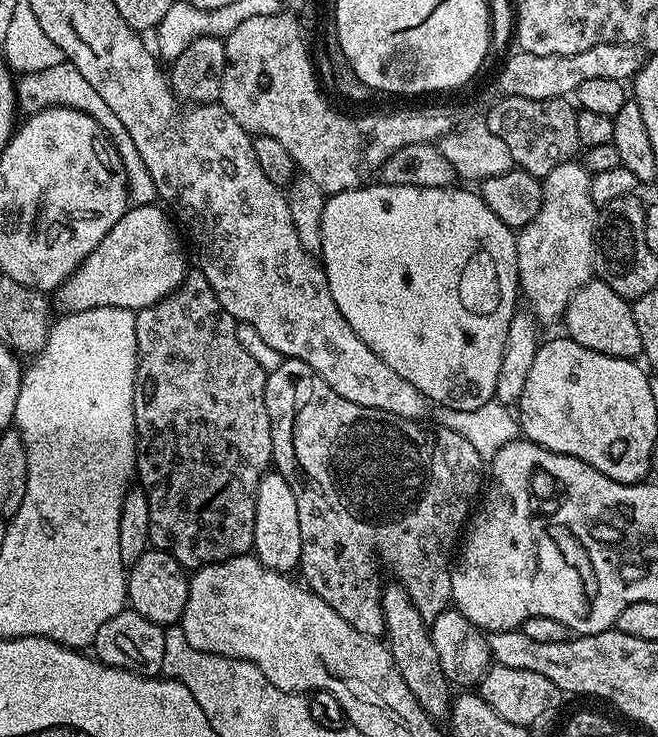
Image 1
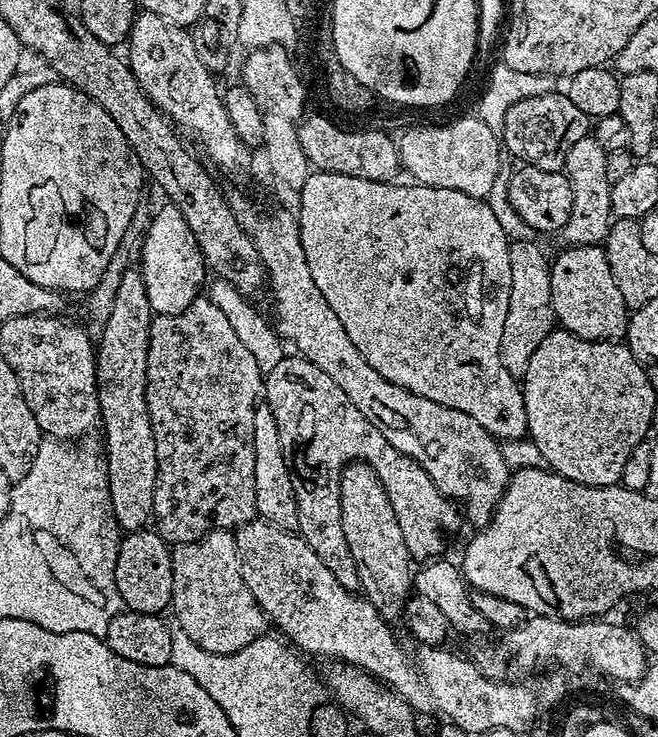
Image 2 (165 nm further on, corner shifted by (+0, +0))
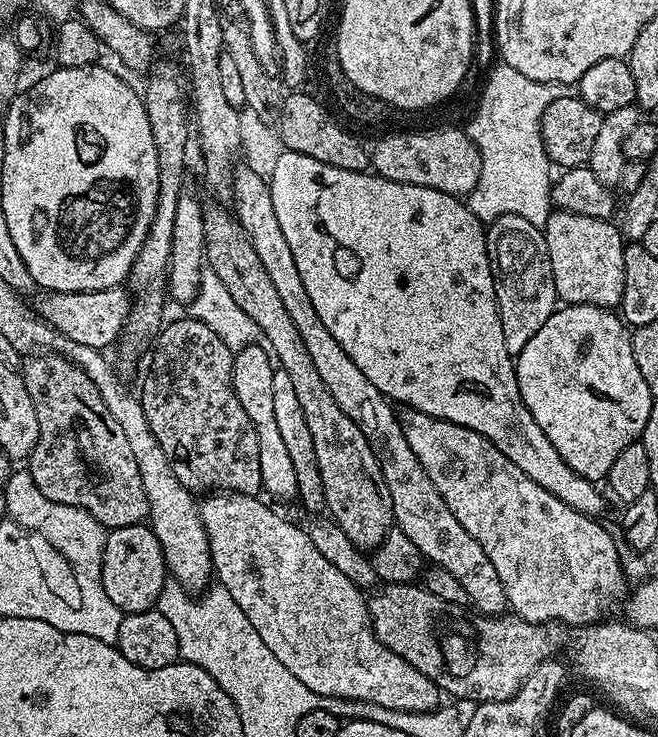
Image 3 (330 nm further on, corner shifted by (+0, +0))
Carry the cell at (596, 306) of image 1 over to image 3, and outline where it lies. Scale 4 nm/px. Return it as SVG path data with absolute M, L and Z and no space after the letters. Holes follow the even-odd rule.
M552 210L542 229L546 250L550 254L550 270L554 274L554 290L565 305L585 304L615 309L624 289L624 245L621 229L612 220L590 218Z

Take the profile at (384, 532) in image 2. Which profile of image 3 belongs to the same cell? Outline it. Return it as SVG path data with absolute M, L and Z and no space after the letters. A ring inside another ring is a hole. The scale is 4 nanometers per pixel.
M205 207L204 251L207 267L218 274L221 282L226 282L230 298L234 298L234 302L238 302L238 306L242 306L242 310L254 318L275 363L283 372L290 374L302 418L306 418L306 430L310 430L310 442L314 442L314 458L322 474L327 515L354 547L361 550L376 549L394 528L394 502L390 502L390 490L386 487L386 478L382 478L378 458L374 458L374 450L370 450L366 434L362 434L362 430L350 422L342 406L334 402L334 394L326 390L326 382L322 382L298 329L294 327L286 306L280 301L266 269L258 259L258 253L254 246L250 246L250 238L229 209L227 212L224 208Z

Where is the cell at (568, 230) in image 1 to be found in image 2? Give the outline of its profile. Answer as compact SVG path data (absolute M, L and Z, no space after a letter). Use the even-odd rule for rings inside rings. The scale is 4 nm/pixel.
M591 134L583 136L566 154L566 162L562 169L570 182L570 190L574 194L574 202L570 210L570 218L566 222L562 239L565 245L599 244L603 245L608 236L608 225L614 217L610 206L610 190L612 184L606 178L606 158L608 153L598 146Z

